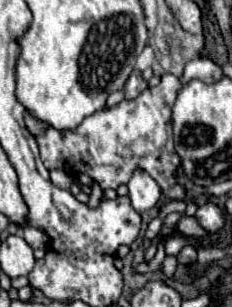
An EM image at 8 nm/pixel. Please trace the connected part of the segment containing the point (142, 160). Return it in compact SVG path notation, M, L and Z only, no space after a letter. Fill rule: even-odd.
M166 73L160 85L146 89L136 99L124 99L114 107L96 111L72 131L58 131L52 125L46 125L32 117L28 111L24 113L24 123L40 147L40 157L46 169L60 169L70 175L86 173L102 187L102 191L126 185L132 173L136 169L142 169L148 171L150 177L158 183L164 197L184 199L186 189L174 179L174 171L180 167L180 157L174 151L172 141L172 105L180 89L180 79Z

